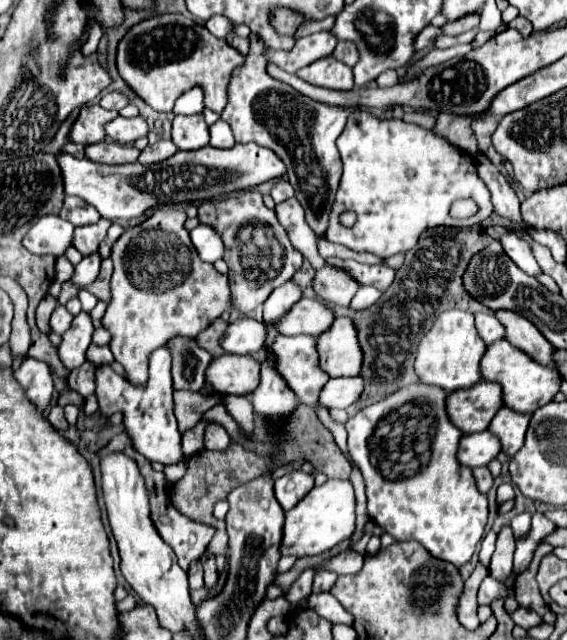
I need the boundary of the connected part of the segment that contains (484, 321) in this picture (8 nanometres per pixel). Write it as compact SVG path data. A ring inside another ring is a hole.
M476 313L476 327L478 327L480 337L486 341L486 345L490 345L490 343L494 343L494 341L504 337L504 327L494 315Z

